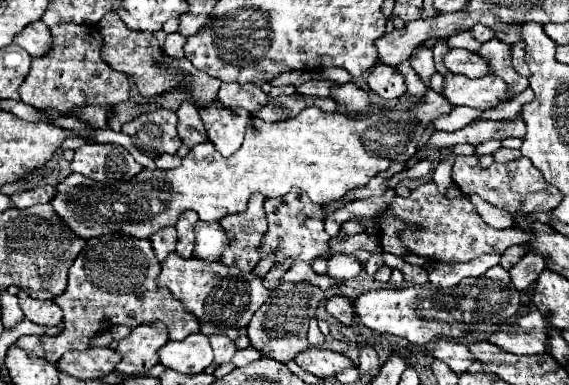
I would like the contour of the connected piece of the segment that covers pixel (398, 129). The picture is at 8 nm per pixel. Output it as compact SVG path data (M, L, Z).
M427 90L423 100L413 110L375 110L365 116L351 116L341 112L323 112L315 106L301 110L295 118L283 122L265 122L261 118L251 118L243 146L229 158L221 156L211 142L197 144L183 158L183 164L175 170L141 170L133 178L133 214L67 214L67 178L57 184L57 196L53 208L61 220L75 232L79 238L89 240L103 232L127 234L133 238L151 238L157 230L165 226L175 226L183 210L195 210L203 222L219 220L229 214L239 214L247 210L247 200L251 194L263 194L265 198L281 198L291 188L301 188L313 202L329 204L343 198L349 190L365 186L375 174L387 170L393 162L405 162L417 152L419 136L423 130L439 116L445 116L453 110L449 100L435 92Z

